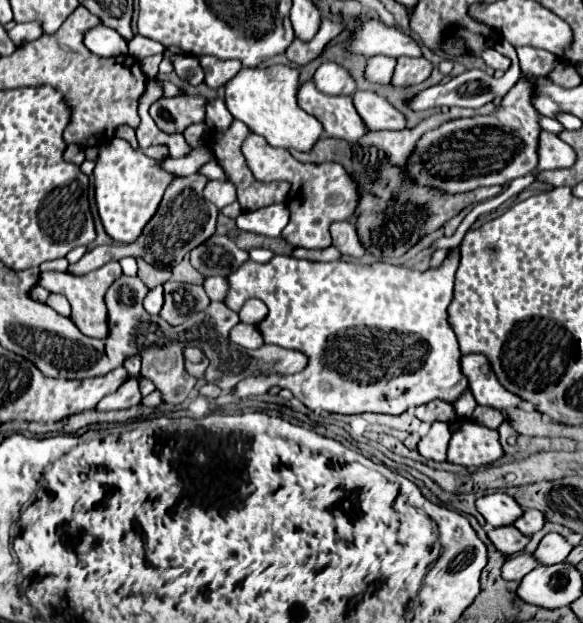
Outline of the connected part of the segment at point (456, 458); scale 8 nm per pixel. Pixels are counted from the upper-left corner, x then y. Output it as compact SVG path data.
M464 420L460 430L452 434L448 446L448 462L462 466L484 466L492 464L502 456L498 432L480 426L472 420Z

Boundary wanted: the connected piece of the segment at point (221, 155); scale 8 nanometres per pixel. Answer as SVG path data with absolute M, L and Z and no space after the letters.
M234 120L226 132L212 130L208 134L208 142L206 144L210 146L210 150L212 150L218 166L224 170L226 178L236 186L236 190L238 190L238 202L240 202L242 210L258 210L258 208L264 208L264 206L270 206L270 204L280 204L280 202L286 200L290 184L288 182L270 182L270 184L256 182L256 178L252 176L252 172L246 168L246 160L244 160L244 156L240 152L240 146L242 146L242 142L244 142L244 138L248 134L250 134L250 130L246 128L246 124L240 122L240 120Z

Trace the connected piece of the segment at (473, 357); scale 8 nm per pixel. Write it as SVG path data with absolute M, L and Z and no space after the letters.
M468 354L460 358L460 366L464 376L468 378L468 386L482 406L492 406L498 410L516 408L520 404L520 398L512 392L508 392L496 378L496 374L490 368L488 358L484 354Z

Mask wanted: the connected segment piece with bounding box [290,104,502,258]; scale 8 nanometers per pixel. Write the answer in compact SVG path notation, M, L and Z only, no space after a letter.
M486 104L478 110L472 108L450 108L448 112L434 114L426 120L422 120L416 128L408 130L380 130L380 132L368 132L358 142L348 144L346 140L336 140L322 136L316 146L308 152L296 152L290 150L292 156L300 162L340 162L344 168L354 176L354 180L360 186L360 204L356 208L356 228L358 236L368 252L374 256L386 256L386 258L398 258L402 256L410 246L414 246L424 234L438 230L444 222L458 216L466 206L484 202L488 198L494 198L502 192L502 188L478 188L466 194L456 196L442 196L436 190L420 188L416 184L410 184L406 176L406 160L410 152L414 150L416 140L428 132L430 128L440 126L442 122L462 118L462 116L474 116L474 114L490 114L494 112L494 104Z

